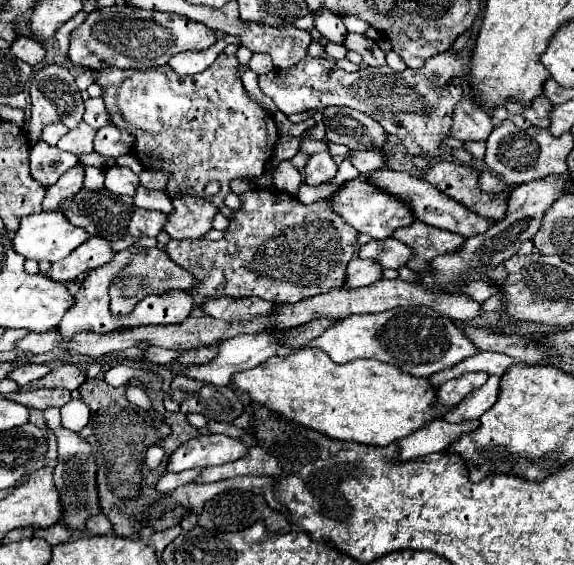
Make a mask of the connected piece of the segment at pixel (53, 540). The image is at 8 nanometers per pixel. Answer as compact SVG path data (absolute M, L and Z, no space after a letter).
M56 522L54 526L50 526L50 528L46 528L46 530L34 530L34 536L36 538L44 538L48 544L52 544L52 546L56 546L56 544L60 544L60 542L68 542L70 540L70 536L72 536L74 532L66 526L66 524L60 524L60 522Z

